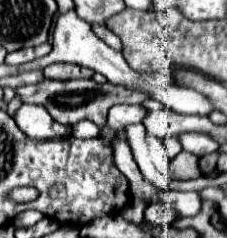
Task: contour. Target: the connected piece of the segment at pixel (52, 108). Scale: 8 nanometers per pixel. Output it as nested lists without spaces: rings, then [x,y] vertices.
[[[44,78],[38,84],[20,86],[20,88],[16,88],[16,94],[20,96],[22,104],[40,104],[40,106],[46,106],[48,114],[56,122],[60,122],[64,126],[74,126],[80,120],[94,122],[100,128],[100,138],[108,146],[114,144],[114,136],[112,138],[104,138],[104,136],[110,136],[110,134],[104,134],[104,122],[106,122],[108,110],[114,104],[128,102],[126,98],[148,98],[148,96],[142,96],[142,92],[130,92],[128,88],[122,88],[122,86],[116,86],[116,84],[110,84],[110,82],[106,82],[106,84],[96,84],[94,80],[66,80],[66,82],[60,82],[60,80],[48,80],[48,78]]]

